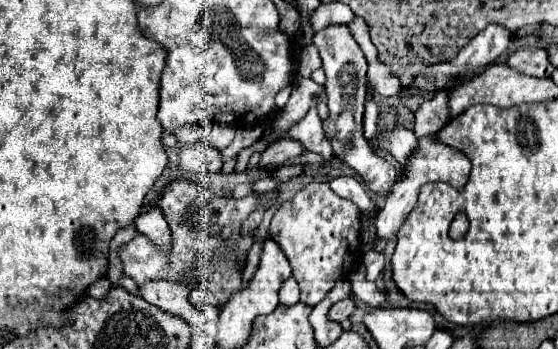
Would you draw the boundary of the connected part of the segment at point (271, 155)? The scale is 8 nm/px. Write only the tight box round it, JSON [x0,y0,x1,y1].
[260,138,306,166]

